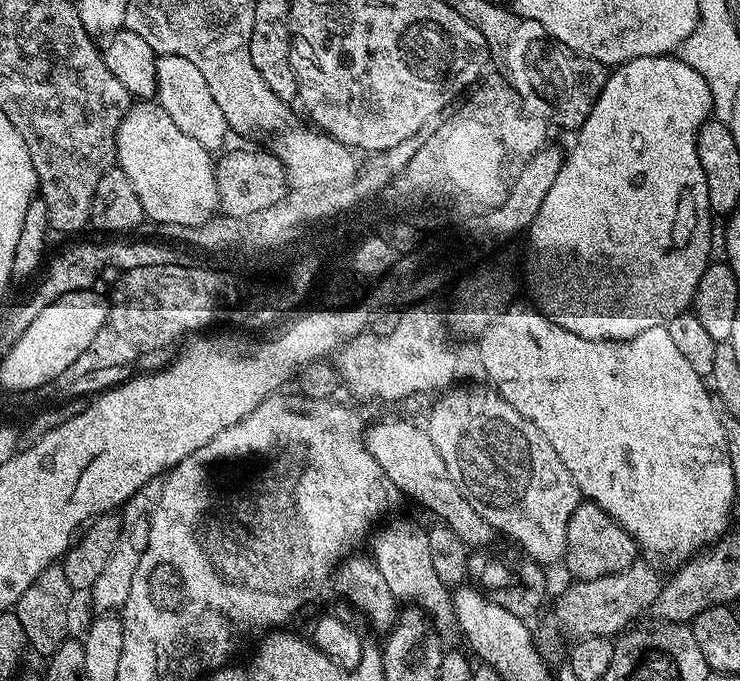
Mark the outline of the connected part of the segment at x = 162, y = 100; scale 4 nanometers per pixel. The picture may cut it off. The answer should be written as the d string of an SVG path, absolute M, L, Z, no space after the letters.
M160 56L156 62L154 100L162 106L162 110L166 110L166 114L170 114L170 119L178 125L182 134L190 134L190 138L209 150L225 147L224 139L230 136L226 114L222 114L222 106L214 102L214 94L210 94L210 86L206 86L206 78L202 78L194 62L186 62L186 58L177 56Z

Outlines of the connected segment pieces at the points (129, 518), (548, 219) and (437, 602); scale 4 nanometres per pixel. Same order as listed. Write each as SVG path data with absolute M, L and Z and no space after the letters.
M157 478L146 482L142 490L138 490L119 509L120 533L118 534L118 546L114 546L114 555L102 570L98 582L90 589L92 604L100 614L112 614L123 609L126 602L126 594L130 594L130 582L134 582L134 570L138 570L138 562L142 562L142 554L146 550L146 542L150 538L150 522L154 510L158 506L158 498L162 496L163 479Z
M675 55L643 56L615 65L608 73L601 96L594 102L589 117L575 133L572 149L567 149L562 170L550 186L550 194L542 202L531 228L527 229L528 256L532 259L532 292L541 312L562 330L578 334L578 338L591 340L629 340L651 328L667 326L678 314L689 311L698 290L698 278L708 269L711 254L711 228L714 213L708 206L706 174L702 174L702 162L698 162L696 139L700 127L712 116L712 95L706 78L698 74L686 62Z
M392 520L389 524L384 522L371 533L371 544L370 555L375 560L378 570L382 570L382 578L386 578L397 601L408 606L423 608L437 625L455 625L452 592L434 571L430 558L428 533L424 528L418 528L412 520Z

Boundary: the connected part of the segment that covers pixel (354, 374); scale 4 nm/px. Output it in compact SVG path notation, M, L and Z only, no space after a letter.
M428 302L405 307L392 333L379 336L369 330L340 347L334 356L334 367L345 389L349 388L360 400L408 400L423 392L440 394L451 389L448 387L456 380L460 360L452 349L441 309L439 312L434 305L424 303Z

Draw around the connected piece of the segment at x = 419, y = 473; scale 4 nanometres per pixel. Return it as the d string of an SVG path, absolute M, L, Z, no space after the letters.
M384 420L367 429L364 444L370 450L374 462L382 466L386 478L398 486L405 497L417 500L428 512L437 516L436 520L452 529L468 545L469 549L484 548L492 539L497 539L495 528L474 510L466 498L462 498L462 490L454 486L454 478L450 478L450 470L446 470L446 462L442 462L442 454L438 454L434 442L430 442L427 427L411 424L408 420Z

